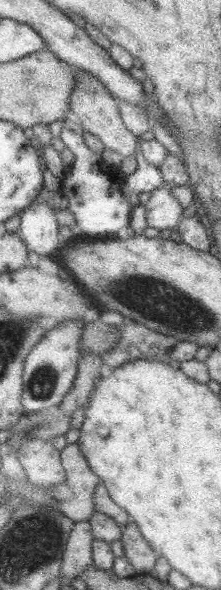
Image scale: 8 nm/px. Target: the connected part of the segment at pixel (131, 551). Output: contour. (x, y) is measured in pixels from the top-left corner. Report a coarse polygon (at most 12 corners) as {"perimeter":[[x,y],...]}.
{"perimeter":[[133,522],[122,529],[124,556],[137,574],[149,574],[159,555]]}

